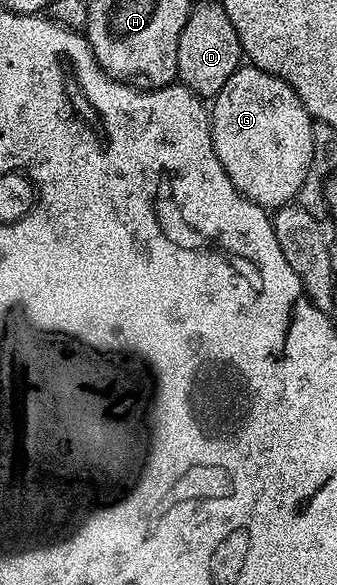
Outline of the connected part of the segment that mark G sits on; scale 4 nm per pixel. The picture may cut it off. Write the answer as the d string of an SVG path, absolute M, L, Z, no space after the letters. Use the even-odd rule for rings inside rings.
M241 65L210 103L212 144L230 181L259 207L287 207L304 190L314 157L313 118L282 77Z

